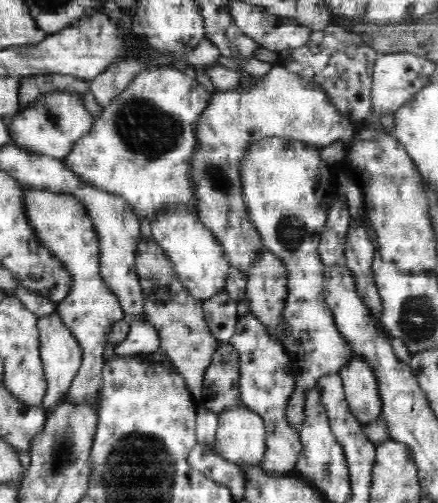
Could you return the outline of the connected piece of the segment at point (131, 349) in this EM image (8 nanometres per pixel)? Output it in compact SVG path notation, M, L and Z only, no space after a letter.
M131 322L130 330L114 348L118 355L152 353L160 348L160 331L149 322Z

